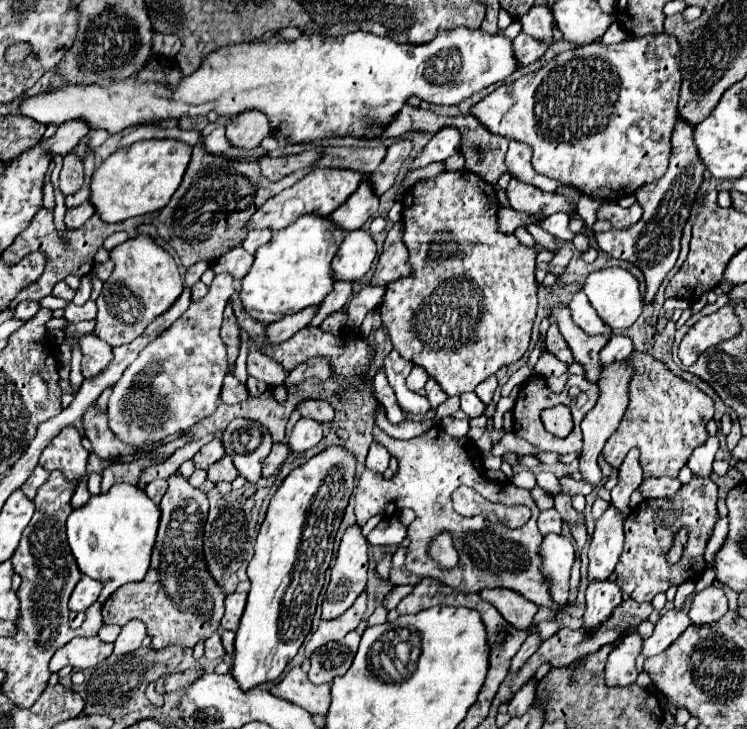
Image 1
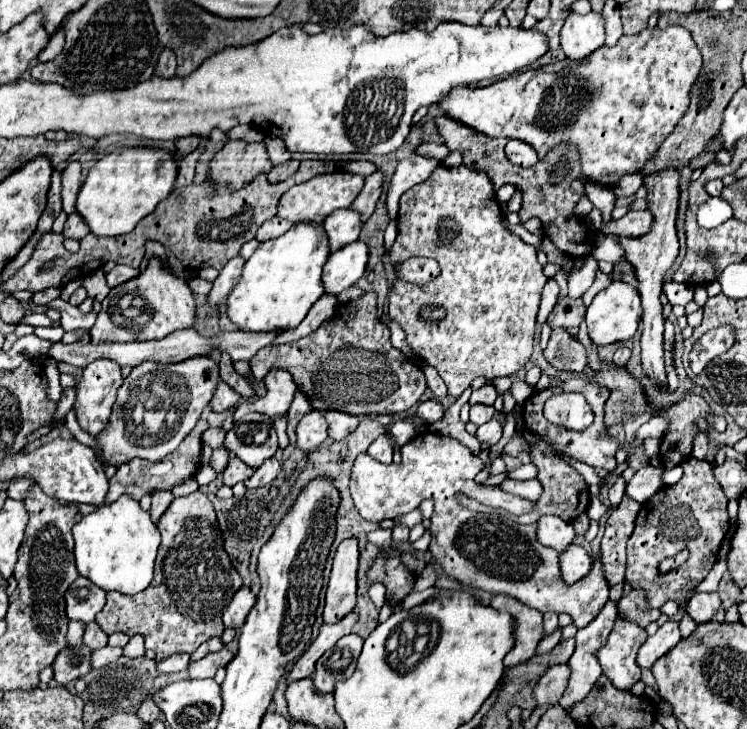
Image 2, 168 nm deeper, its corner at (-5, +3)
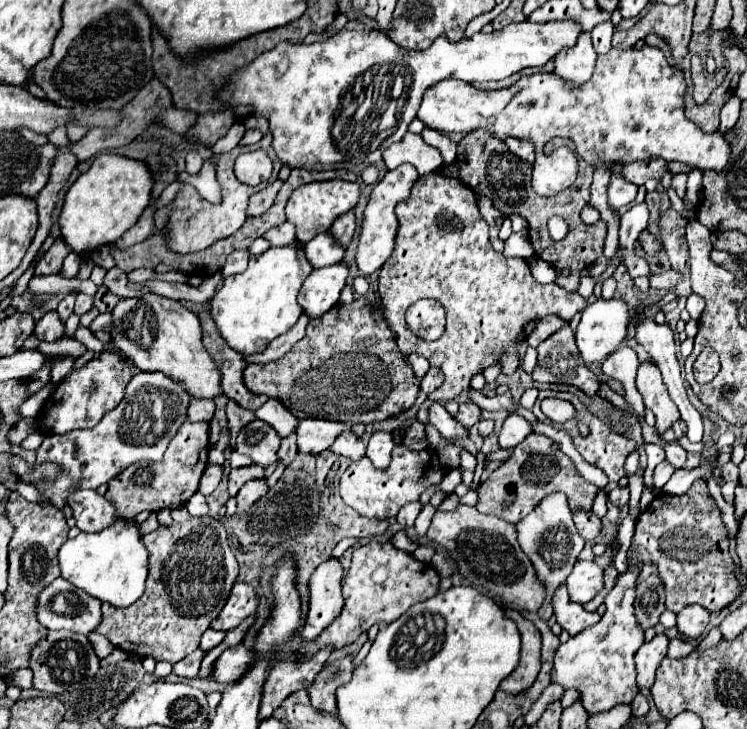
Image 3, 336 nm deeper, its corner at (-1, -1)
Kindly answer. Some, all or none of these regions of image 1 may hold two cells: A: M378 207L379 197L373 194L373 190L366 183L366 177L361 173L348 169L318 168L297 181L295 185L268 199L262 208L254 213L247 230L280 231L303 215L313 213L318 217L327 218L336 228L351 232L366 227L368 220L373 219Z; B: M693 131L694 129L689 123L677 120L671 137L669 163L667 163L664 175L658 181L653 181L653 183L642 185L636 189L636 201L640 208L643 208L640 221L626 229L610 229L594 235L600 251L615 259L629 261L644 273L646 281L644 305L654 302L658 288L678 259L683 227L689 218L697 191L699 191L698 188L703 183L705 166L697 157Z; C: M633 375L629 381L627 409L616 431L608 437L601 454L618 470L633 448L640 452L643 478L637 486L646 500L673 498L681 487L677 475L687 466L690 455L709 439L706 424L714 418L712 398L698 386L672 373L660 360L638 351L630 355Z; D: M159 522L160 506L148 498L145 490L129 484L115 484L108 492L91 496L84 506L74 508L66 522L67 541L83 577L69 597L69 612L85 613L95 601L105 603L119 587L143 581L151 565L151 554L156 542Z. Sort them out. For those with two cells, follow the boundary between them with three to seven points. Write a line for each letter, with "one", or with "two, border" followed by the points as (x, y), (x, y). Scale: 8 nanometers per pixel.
A: two, border (363, 176), (355, 191), (327, 218)
B: one
C: two, border (643, 478), (649, 475), (665, 475), (676, 478)
D: two, border (83, 576), (87, 575), (100, 584), (97, 600)

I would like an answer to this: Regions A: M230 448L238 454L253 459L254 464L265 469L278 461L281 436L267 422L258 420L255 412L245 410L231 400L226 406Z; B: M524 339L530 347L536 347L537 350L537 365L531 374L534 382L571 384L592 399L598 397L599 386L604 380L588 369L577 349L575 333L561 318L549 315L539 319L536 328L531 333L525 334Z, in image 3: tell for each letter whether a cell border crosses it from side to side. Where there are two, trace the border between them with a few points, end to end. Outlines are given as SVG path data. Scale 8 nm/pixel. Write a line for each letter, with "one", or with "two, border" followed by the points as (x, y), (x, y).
A: two, border (257, 419), (247, 423), (238, 432), (235, 438), (236, 450)
B: two, border (566, 324), (551, 333), (536, 347)

